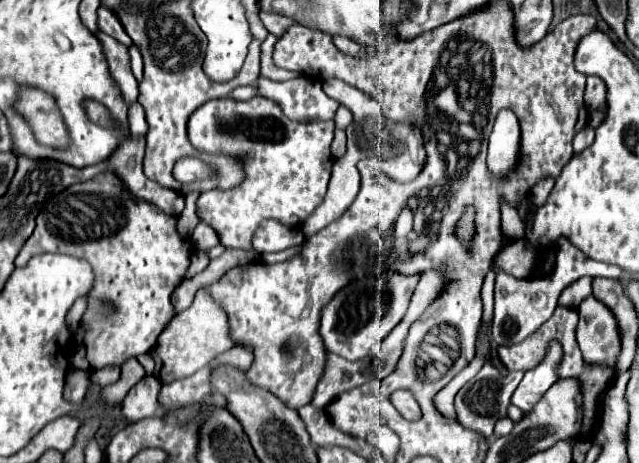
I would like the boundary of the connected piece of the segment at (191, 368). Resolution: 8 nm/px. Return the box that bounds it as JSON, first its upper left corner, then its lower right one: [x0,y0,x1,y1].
[151,289,233,383]

